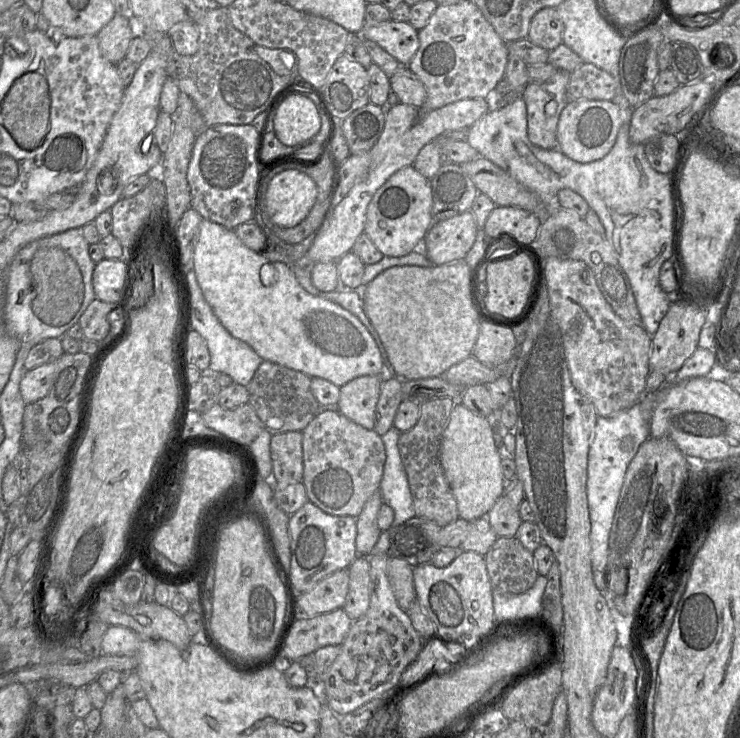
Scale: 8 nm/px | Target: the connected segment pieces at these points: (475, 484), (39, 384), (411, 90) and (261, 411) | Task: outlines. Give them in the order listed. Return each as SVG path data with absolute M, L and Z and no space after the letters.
M460 402L454 405L443 431L439 459L457 501L459 518L474 521L486 517L496 500L506 492L502 457L494 440L490 420L475 414Z
M53 361L26 371L20 382L20 394L25 405L34 403L48 394L55 371L56 364Z
M400 66L390 77L390 88L399 98L400 103L420 108L426 99L426 89L421 80L408 69Z
M262 361L246 386L248 403L271 434L301 431L318 414L319 403L311 391L311 377L279 364Z

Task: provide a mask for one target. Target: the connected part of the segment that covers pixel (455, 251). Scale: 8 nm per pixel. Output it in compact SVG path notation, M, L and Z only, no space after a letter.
M471 211L436 222L426 233L422 250L433 265L464 260L479 230Z

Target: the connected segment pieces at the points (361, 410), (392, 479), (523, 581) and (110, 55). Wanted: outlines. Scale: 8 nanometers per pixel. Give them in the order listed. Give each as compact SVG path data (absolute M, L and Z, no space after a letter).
M365 375L350 380L340 387L338 411L360 426L374 429L382 382L382 375Z
M392 426L381 436L386 460L380 483L383 503L394 511L392 526L398 526L416 516L407 474L400 456L398 440L401 432Z
M498 537L485 555L493 590L521 594L530 589L539 574L533 553L515 537Z
M115 14L111 21L99 31L97 38L103 58L109 63L117 65L126 58L134 38L129 19Z

